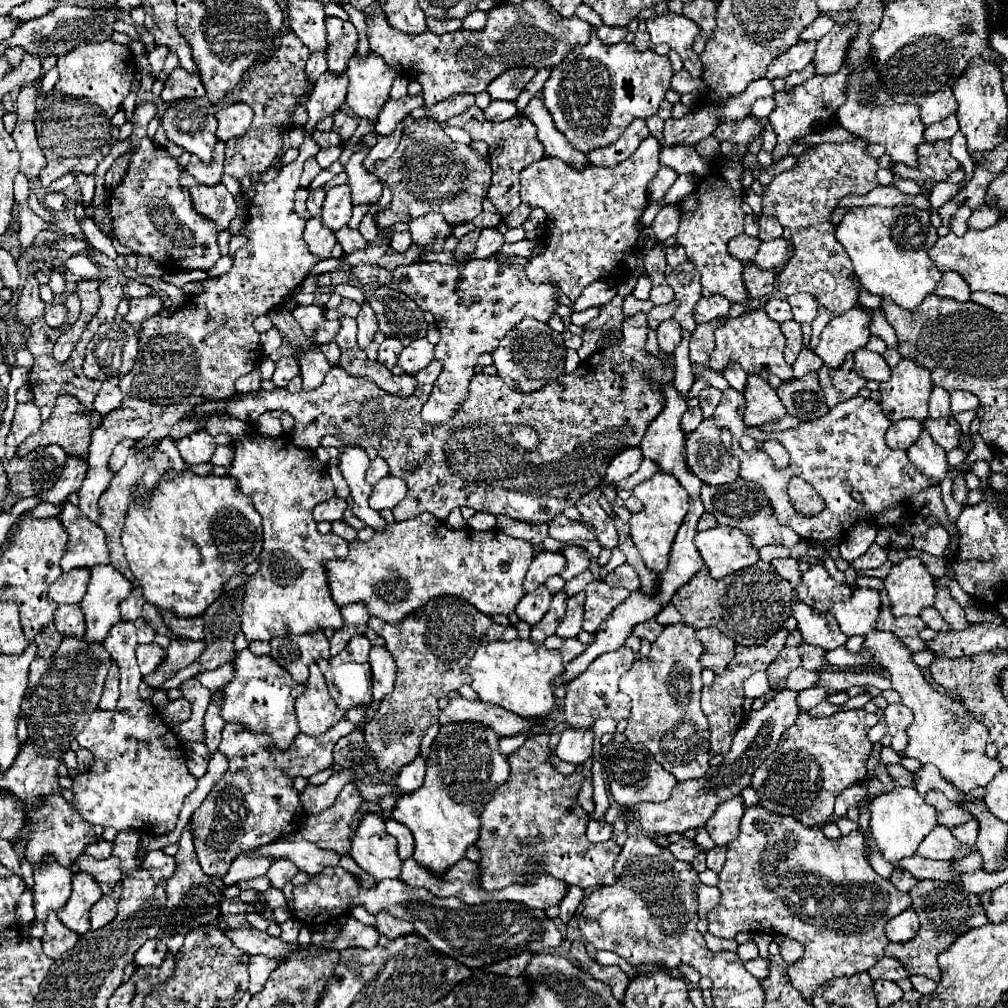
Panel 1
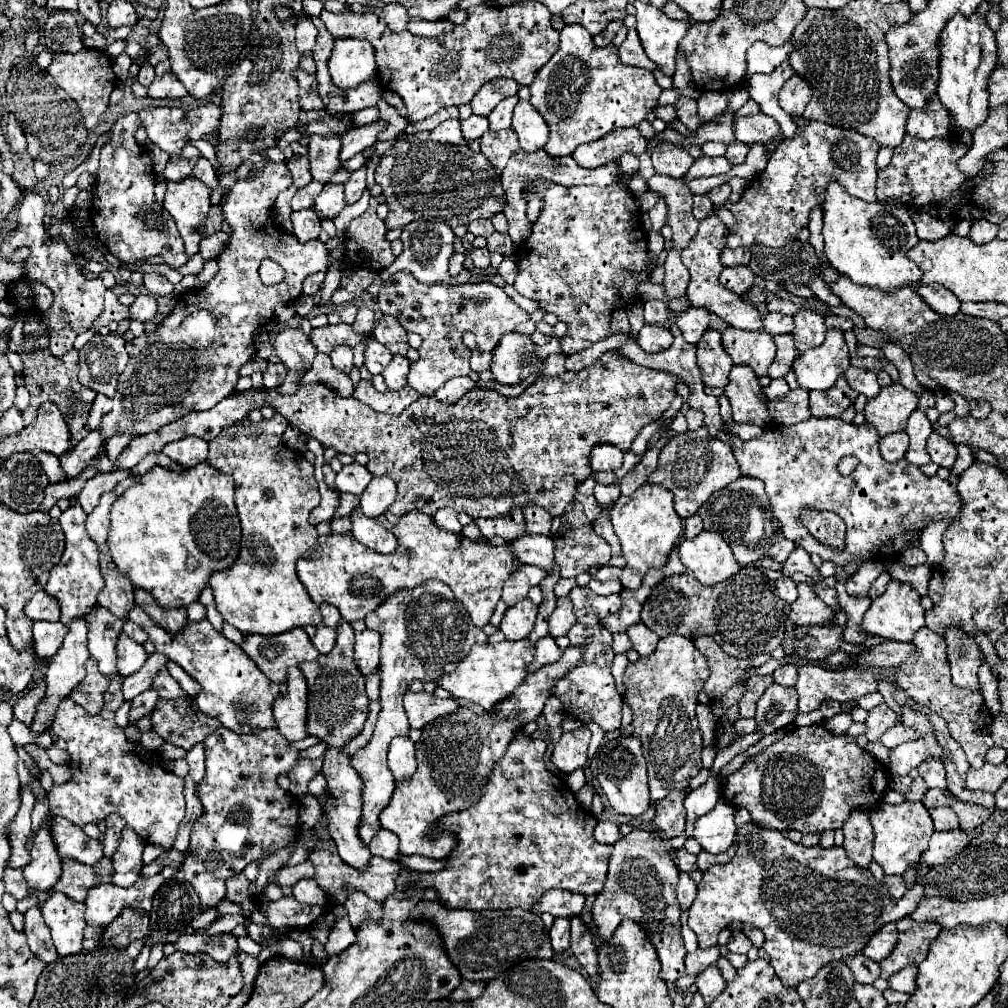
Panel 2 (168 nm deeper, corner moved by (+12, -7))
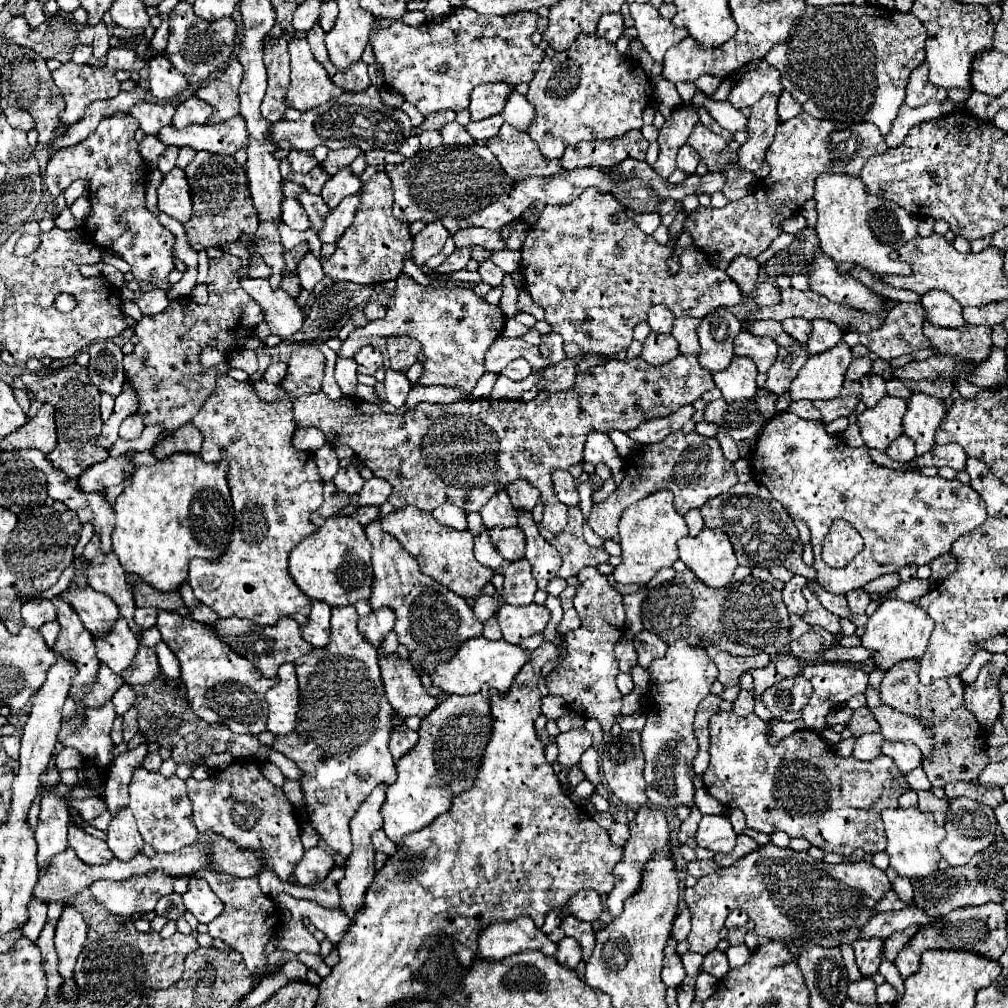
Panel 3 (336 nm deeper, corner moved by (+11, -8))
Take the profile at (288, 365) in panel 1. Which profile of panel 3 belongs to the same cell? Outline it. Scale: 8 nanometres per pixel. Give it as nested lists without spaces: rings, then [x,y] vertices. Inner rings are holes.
[[[271,363],[271,365],[267,367],[263,379],[265,379],[267,383],[275,383],[275,385],[277,385],[277,383],[283,381],[285,373],[287,373],[287,363]]]

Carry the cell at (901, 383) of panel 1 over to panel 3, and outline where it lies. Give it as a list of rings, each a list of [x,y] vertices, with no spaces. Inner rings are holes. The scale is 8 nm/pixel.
[[[887,395],[879,401],[877,407],[865,409],[857,421],[865,445],[871,449],[885,451],[891,441],[903,433],[901,421],[905,415],[905,407],[907,401]]]

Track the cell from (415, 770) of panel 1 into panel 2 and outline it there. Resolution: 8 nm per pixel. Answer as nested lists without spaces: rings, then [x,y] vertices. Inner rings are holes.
[[[394,738],[388,750],[388,766],[396,782],[406,782],[416,772],[414,742],[410,738]]]

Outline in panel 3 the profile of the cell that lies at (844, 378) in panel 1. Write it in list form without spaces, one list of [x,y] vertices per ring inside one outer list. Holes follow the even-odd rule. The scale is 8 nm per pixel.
[[[845,381],[843,391],[837,399],[833,401],[815,401],[815,407],[821,411],[823,421],[831,423],[839,417],[847,417],[849,413],[855,411],[855,405],[859,403],[861,397],[861,383],[859,381]]]

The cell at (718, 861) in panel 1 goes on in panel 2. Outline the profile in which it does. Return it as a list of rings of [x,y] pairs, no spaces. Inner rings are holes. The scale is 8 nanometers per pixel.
[[[734,844],[732,848],[728,848],[726,852],[722,852],[722,854],[710,854],[710,852],[702,850],[702,852],[698,854],[698,870],[700,870],[700,872],[706,872],[706,870],[708,870],[710,866],[714,866],[714,864],[724,864],[724,862],[728,862],[734,852],[736,852],[736,844]]]

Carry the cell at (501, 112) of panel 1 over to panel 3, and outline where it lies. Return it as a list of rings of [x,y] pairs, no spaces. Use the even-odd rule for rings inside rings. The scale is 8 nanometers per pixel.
[[[455,121],[445,125],[443,129],[439,129],[439,133],[441,133],[441,139],[445,145],[471,145],[473,143],[473,139],[469,139],[465,127]]]

